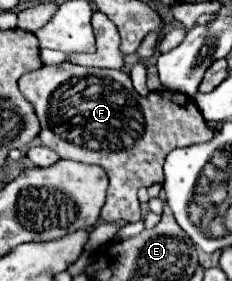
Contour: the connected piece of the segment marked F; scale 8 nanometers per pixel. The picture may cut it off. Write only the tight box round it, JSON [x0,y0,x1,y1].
[18,62,214,224]

